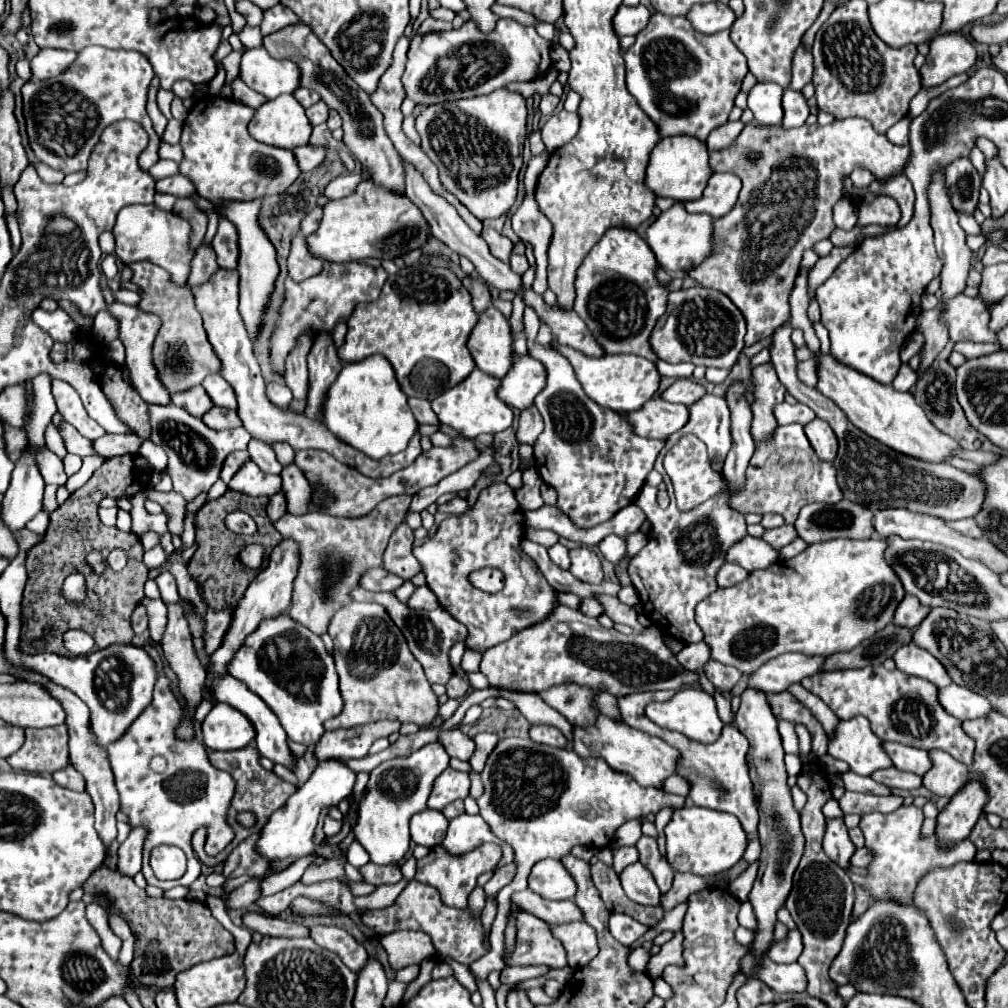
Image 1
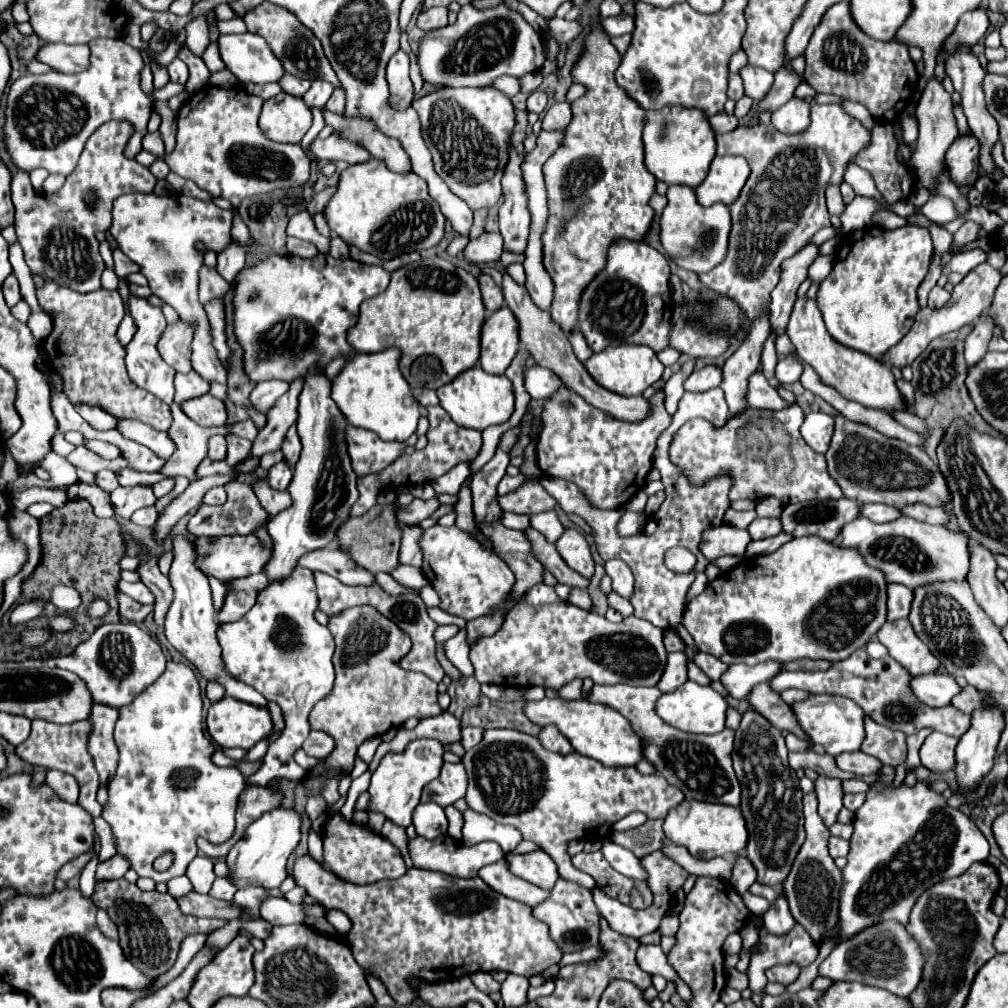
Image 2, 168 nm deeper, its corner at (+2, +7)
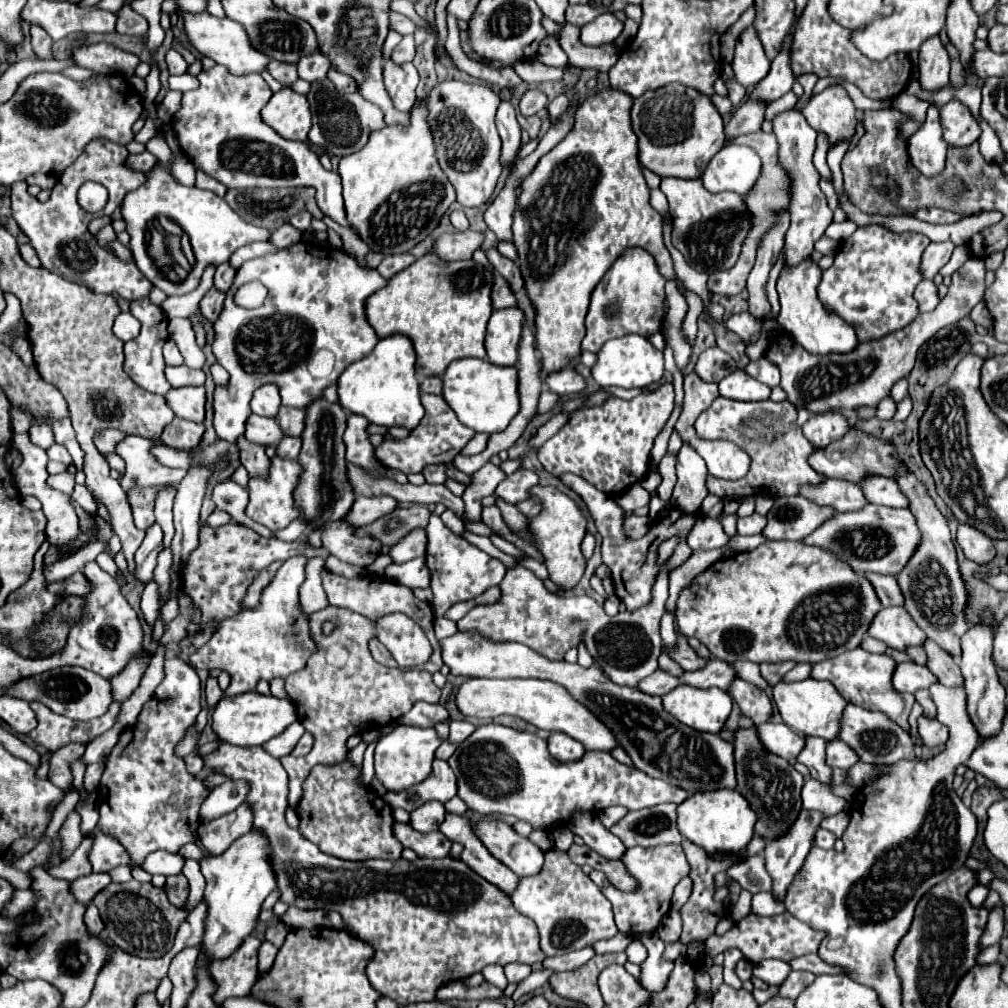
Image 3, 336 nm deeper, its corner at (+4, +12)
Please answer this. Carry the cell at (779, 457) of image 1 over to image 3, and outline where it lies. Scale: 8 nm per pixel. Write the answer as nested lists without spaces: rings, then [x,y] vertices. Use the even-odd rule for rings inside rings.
[[[720,396],[698,416],[694,428],[702,440],[732,440],[748,452],[752,460],[748,474],[736,482],[708,480],[708,492],[718,498],[746,498],[760,492],[770,492],[772,496],[798,496],[800,486],[820,486],[824,482],[824,476],[808,464],[814,446],[804,438],[802,428],[796,424],[796,406],[788,400],[738,402]]]

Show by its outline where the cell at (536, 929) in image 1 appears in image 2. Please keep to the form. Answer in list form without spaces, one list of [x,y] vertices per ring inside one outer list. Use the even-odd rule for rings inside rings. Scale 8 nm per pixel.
[[[302,855],[294,861],[292,877],[298,887],[306,889],[306,895],[328,909],[338,909],[348,915],[348,919],[352,921],[348,941],[358,965],[378,977],[384,983],[388,995],[398,1005],[408,1005],[418,997],[416,989],[412,987],[412,979],[418,979],[422,983],[438,983],[478,971],[506,971],[530,977],[558,963],[562,957],[562,951],[548,935],[548,927],[542,921],[534,919],[528,905],[492,891],[480,877],[456,879],[436,871],[412,867],[398,879],[382,879],[372,885],[354,885],[324,869],[310,855]]]

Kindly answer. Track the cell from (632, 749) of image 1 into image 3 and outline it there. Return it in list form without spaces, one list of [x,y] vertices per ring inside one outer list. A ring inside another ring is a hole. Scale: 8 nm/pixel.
[[[470,678],[462,682],[456,704],[464,716],[474,718],[496,718],[502,714],[518,716],[536,728],[548,730],[548,732],[564,732],[570,738],[578,740],[584,750],[596,750],[596,752],[612,752],[618,746],[618,740],[614,732],[584,704],[580,704],[576,698],[572,698],[566,688],[560,684],[554,684],[550,680],[498,680],[498,678]]]

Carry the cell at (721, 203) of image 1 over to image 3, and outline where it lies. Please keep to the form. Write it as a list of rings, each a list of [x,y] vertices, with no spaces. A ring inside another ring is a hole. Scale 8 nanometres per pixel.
[[[724,146],[708,164],[702,174],[704,188],[712,194],[716,192],[736,192],[746,194],[754,180],[760,176],[760,160],[752,148],[746,146]]]

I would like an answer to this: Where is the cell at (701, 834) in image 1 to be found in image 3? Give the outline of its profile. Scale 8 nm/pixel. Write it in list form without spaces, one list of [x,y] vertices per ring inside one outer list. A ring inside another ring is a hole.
[[[718,790],[718,792],[696,792],[688,796],[676,808],[678,812],[678,832],[690,840],[692,844],[704,848],[706,852],[722,852],[722,854],[736,854],[750,842],[754,834],[754,812],[740,796],[738,790]]]

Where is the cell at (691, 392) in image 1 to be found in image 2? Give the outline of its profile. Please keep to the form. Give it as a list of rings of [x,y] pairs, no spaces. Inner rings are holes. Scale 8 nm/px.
[[[706,365],[702,369],[696,369],[684,383],[686,391],[708,391],[714,387],[720,387],[722,367],[718,365]]]

